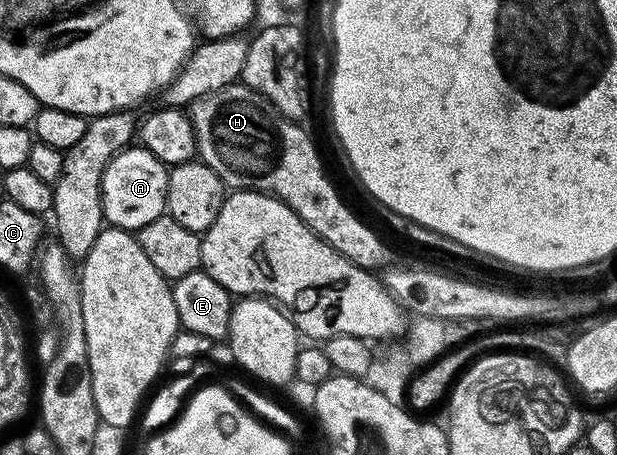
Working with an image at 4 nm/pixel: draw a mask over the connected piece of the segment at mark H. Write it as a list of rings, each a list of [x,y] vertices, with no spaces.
[[[233,84],[222,88],[218,92],[213,94],[207,94],[198,99],[198,101],[193,102],[190,107],[190,117],[192,120],[192,127],[196,133],[196,153],[198,155],[199,161],[205,162],[211,168],[216,175],[224,181],[225,187],[231,188],[233,191],[238,190],[257,190],[260,194],[268,194],[272,198],[278,199],[279,202],[284,202],[293,212],[304,221],[305,224],[309,226],[313,232],[316,233],[320,239],[326,244],[330,244],[334,247],[336,251],[342,256],[346,256],[346,260],[350,260],[355,266],[360,266],[364,270],[371,270],[373,272],[383,271],[385,268],[393,265],[394,258],[392,258],[392,250],[347,206],[346,203],[340,199],[340,194],[338,191],[332,187],[332,182],[328,179],[328,174],[324,171],[324,166],[320,163],[320,154],[316,151],[316,146],[312,143],[312,138],[303,130],[303,125],[297,124],[291,118],[283,118],[278,111],[272,109],[271,106],[265,102],[264,97],[258,92],[254,92],[248,86],[243,84]]]

